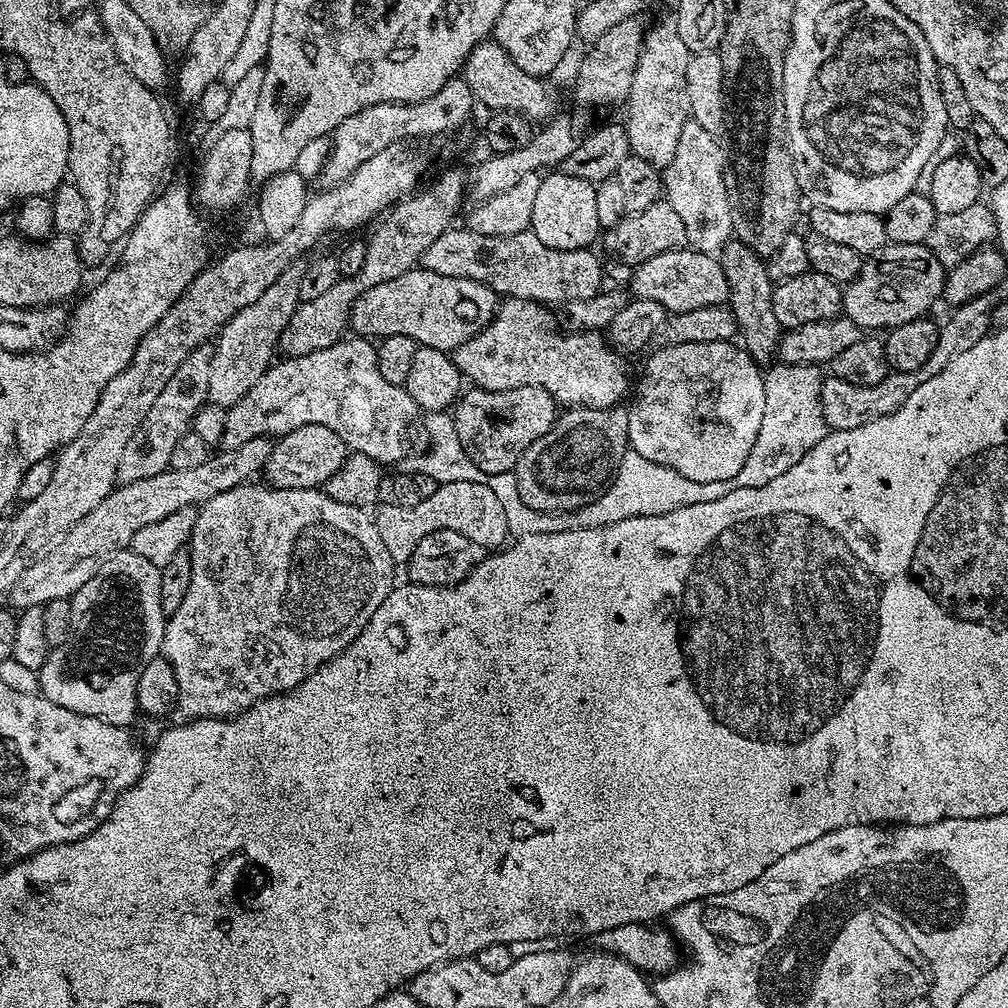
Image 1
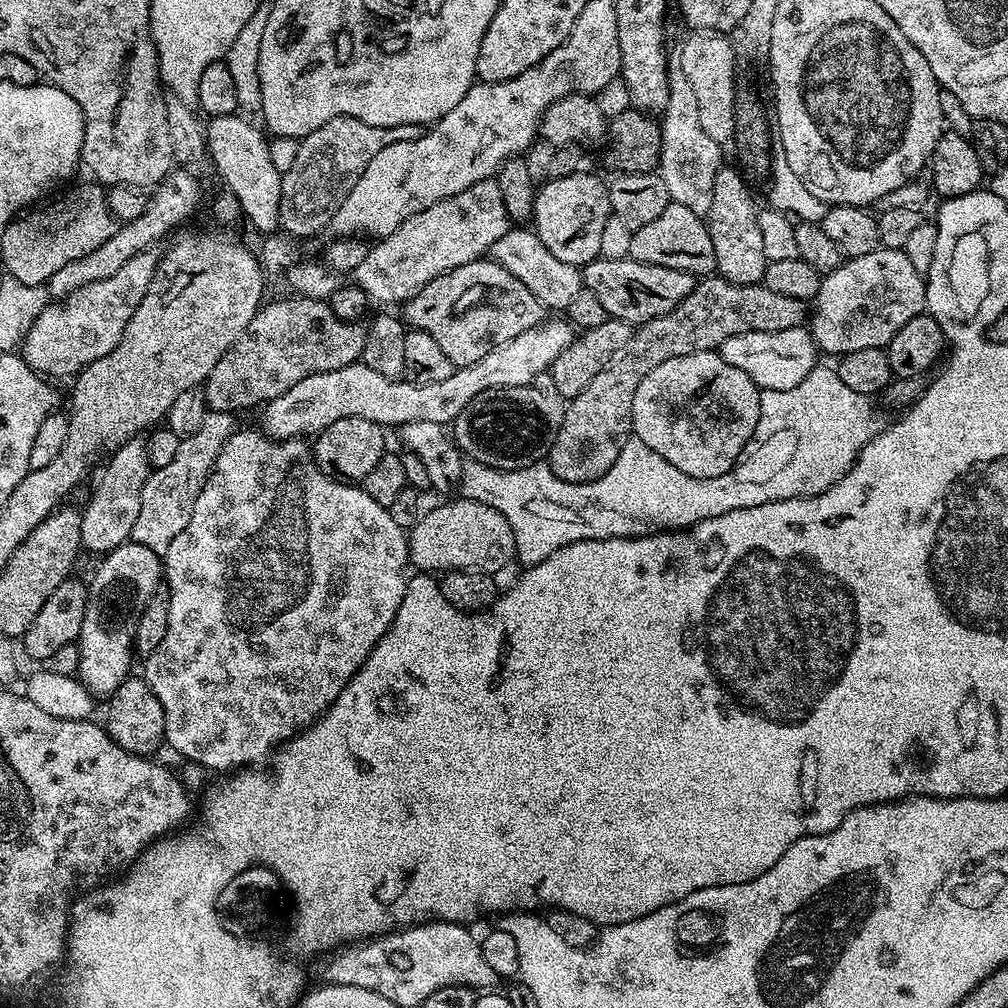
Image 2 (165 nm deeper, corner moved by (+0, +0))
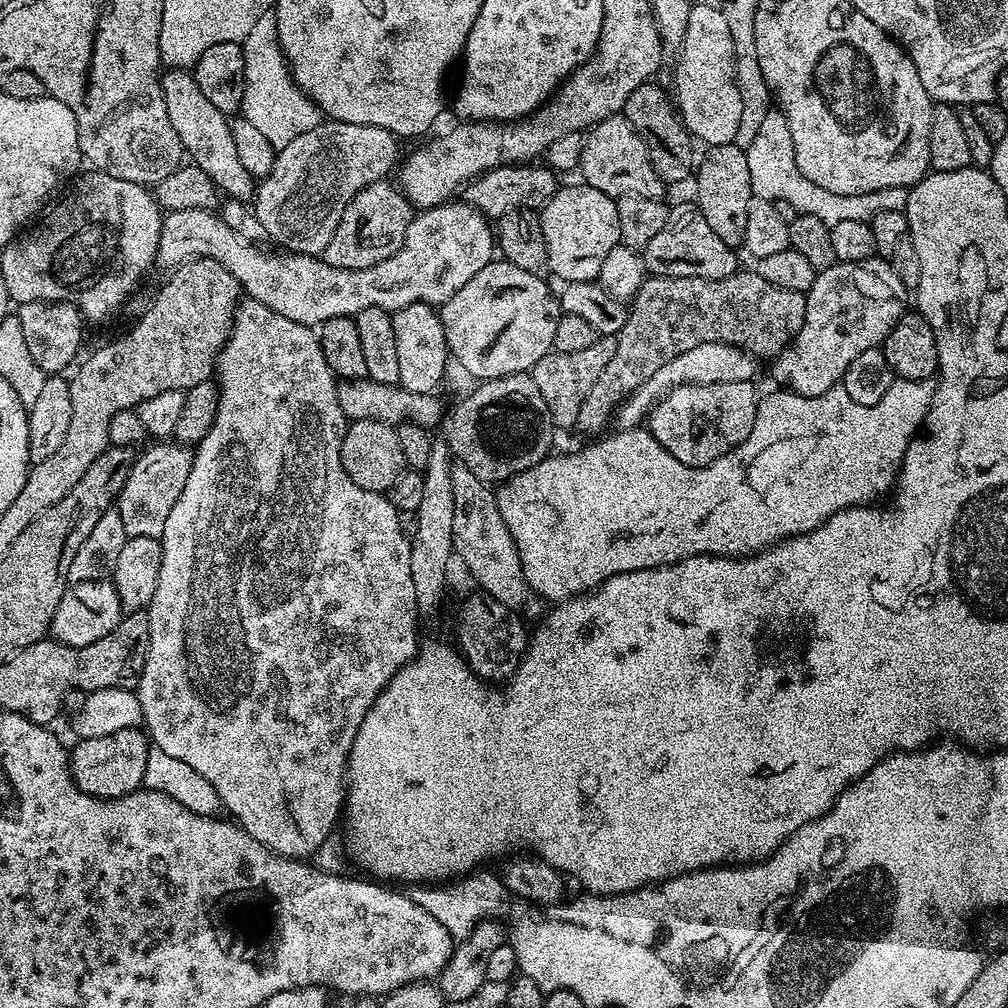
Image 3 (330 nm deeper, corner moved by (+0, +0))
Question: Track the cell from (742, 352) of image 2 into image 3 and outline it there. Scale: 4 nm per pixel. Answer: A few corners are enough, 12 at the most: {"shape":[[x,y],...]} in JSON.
{"shape":[[703,343],[658,366],[616,409],[639,428],[660,397],[683,384],[755,381],[757,357]]}

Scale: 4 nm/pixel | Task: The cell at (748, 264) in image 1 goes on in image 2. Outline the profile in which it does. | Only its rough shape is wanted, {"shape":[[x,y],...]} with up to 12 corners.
{"shape":[[739,167],[714,174],[706,223],[716,272],[758,284],[760,212]]}

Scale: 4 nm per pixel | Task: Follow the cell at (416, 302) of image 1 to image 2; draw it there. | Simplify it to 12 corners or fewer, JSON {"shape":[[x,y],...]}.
{"shape":[[491,258],[405,300],[402,319],[456,368],[541,323],[542,305]]}

